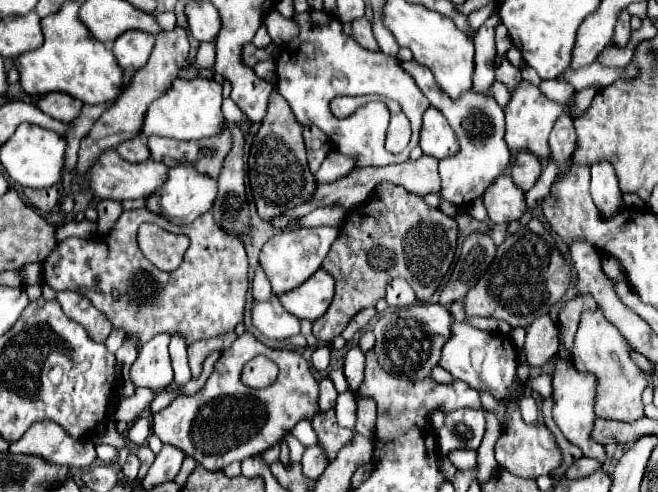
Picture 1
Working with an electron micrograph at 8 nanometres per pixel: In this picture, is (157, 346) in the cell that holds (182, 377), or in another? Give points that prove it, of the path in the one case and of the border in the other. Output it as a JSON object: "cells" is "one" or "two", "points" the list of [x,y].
{"cells":"two","points":[[173,336],[168,347],[168,351],[170,354],[171,366],[173,367],[174,372],[174,381]]}

